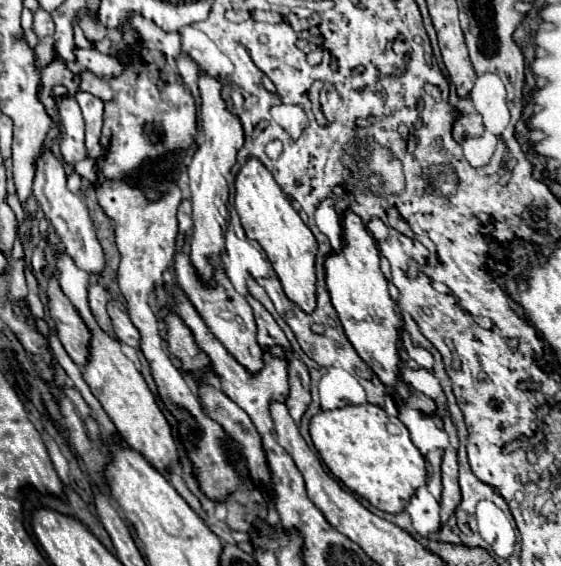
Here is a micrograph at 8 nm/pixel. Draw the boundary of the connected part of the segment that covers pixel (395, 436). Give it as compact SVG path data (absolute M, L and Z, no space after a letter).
M363 403L363 405L347 405L343 409L333 409L333 411L321 411L311 419L309 425L311 439L315 449L319 451L321 459L329 467L329 471L345 483L351 491L355 491L359 497L367 499L373 507L385 511L385 513L401 513L405 505L409 503L411 495L427 483L427 463L421 451L413 445L407 427L395 419L389 417L381 407Z

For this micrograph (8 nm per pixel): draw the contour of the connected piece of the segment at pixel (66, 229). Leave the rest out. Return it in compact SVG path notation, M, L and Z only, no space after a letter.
M45 149L37 159L33 197L37 199L45 217L51 221L55 233L61 237L61 241L65 245L65 253L69 257L73 257L75 265L87 273L101 273L105 267L105 261L103 261L103 249L95 237L95 227L91 223L91 217L87 213L83 199L67 189L63 159L59 155L55 155L53 149Z

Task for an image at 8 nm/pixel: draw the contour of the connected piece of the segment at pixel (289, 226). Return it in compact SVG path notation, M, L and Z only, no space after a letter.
M249 159L237 179L235 179L235 209L241 217L243 229L249 239L255 239L263 251L267 253L285 295L299 305L305 313L315 311L315 253L317 253L317 241L311 233L311 229L303 223L299 213L291 207L289 199L281 191L281 187L275 183L273 175L265 169L265 165L257 159Z

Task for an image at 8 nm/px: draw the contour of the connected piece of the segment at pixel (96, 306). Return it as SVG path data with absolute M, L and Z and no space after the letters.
M91 285L91 287L89 287L89 305L91 305L93 317L97 319L99 327L101 327L109 337L115 337L111 319L107 317L107 307L105 307L107 301L109 301L109 293L107 293L101 285Z

